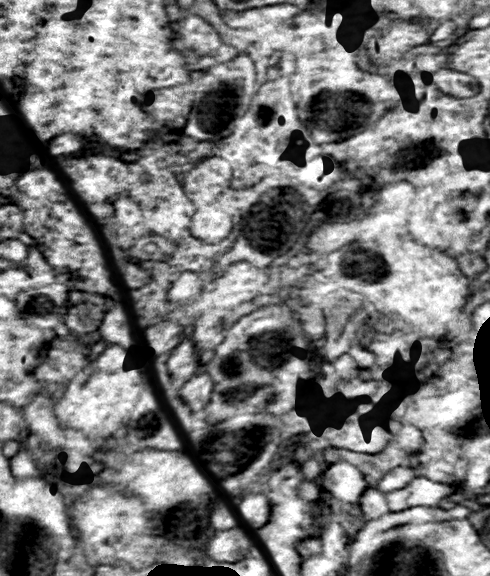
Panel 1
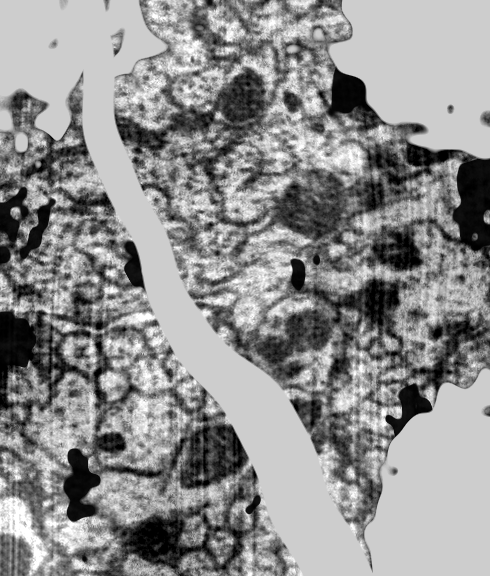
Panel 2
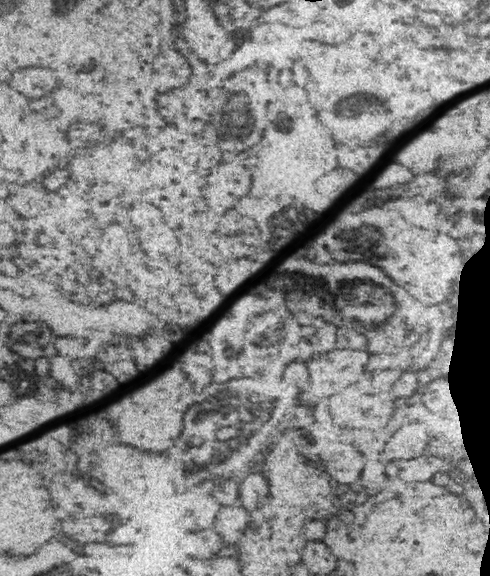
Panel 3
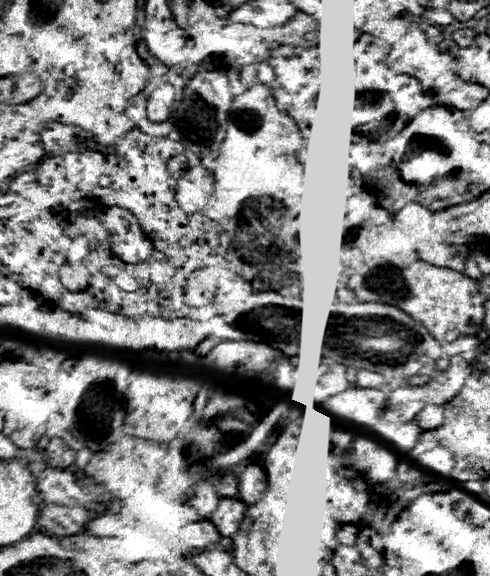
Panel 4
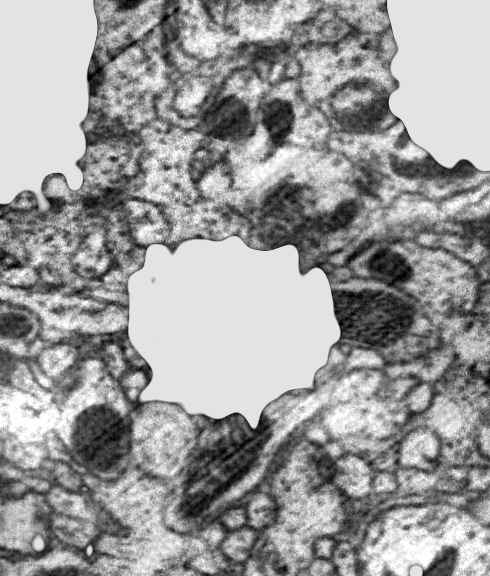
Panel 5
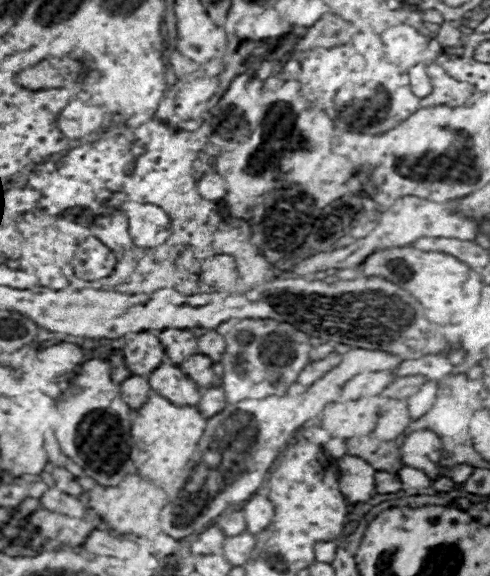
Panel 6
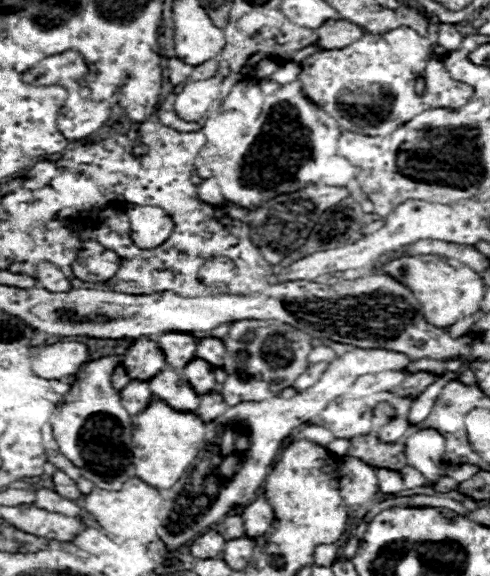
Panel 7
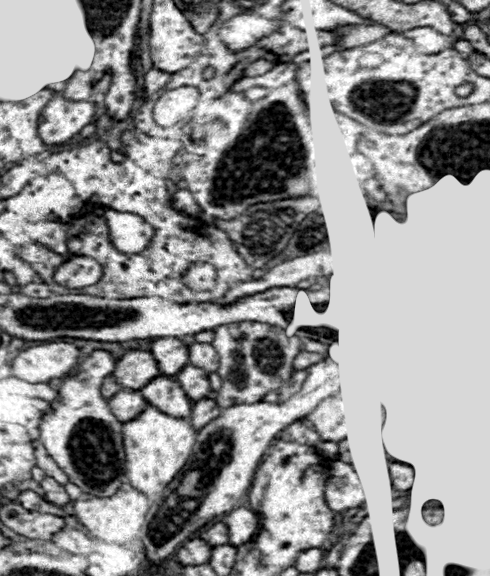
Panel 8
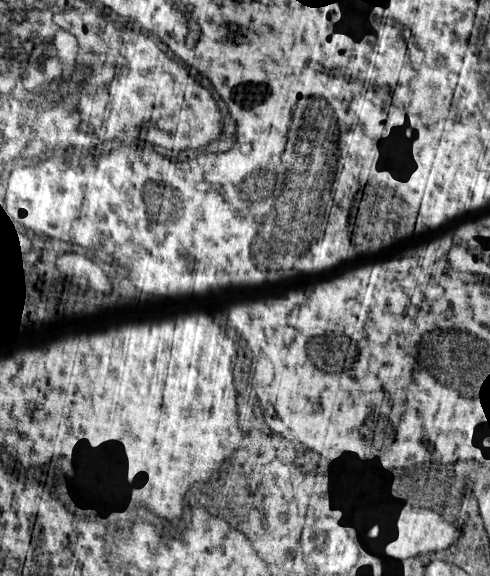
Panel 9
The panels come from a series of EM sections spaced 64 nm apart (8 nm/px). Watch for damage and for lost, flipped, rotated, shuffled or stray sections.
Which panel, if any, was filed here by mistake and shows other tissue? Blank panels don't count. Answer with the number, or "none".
9

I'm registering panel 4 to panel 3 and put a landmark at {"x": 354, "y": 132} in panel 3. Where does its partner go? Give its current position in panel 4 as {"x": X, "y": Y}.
{"x": 356, "y": 128}

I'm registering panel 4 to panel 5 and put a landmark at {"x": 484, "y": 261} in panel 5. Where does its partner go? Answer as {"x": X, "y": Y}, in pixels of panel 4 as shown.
{"x": 489, "y": 280}

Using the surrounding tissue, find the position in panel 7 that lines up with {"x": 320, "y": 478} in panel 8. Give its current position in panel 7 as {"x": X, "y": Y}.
{"x": 335, "y": 475}

